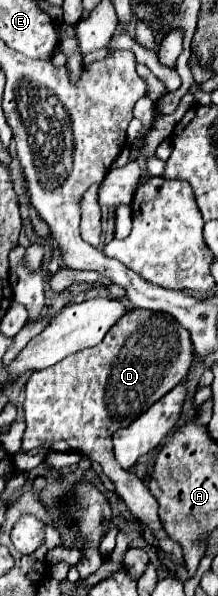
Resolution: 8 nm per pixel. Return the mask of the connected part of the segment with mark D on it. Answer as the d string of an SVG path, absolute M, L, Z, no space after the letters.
M147 309L127 311L113 325L113 329L109 329L105 339L97 347L77 351L73 355L67 355L63 361L55 363L53 367L49 367L45 371L31 373L31 377L27 381L27 399L25 399L27 429L25 429L21 449L19 449L21 453L29 453L39 445L49 443L53 447L53 451L57 451L57 453L83 453L93 463L99 463L103 467L105 475L115 483L117 493L123 497L123 501L129 507L129 511L133 513L133 517L151 529L151 533L157 541L157 547L178 564L185 562L182 547L175 541L171 541L169 535L163 531L163 525L157 515L157 499L149 493L147 485L139 477L135 477L135 473L129 473L119 467L119 463L115 461L113 449L111 449L111 437L117 429L127 427L133 419L137 419L143 411L147 411L153 403L157 403L163 395L167 395L173 387L177 387L183 381L183 377L189 371L191 359L193 359L191 349L193 349L193 345L189 339L189 331L185 331L171 315L155 313L155 311L147 311Z

